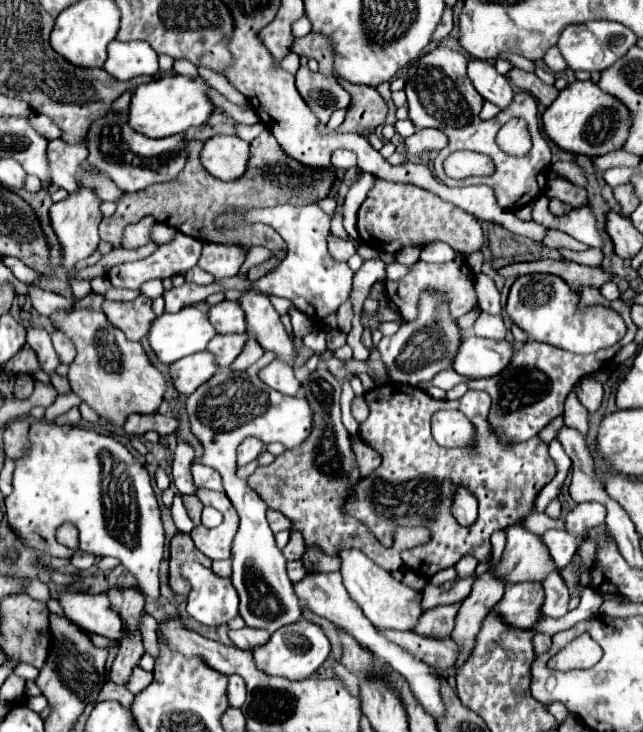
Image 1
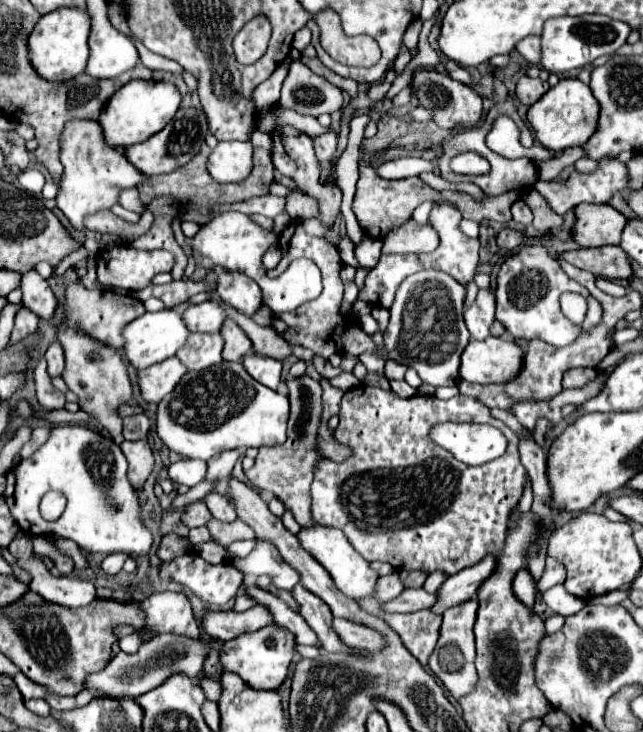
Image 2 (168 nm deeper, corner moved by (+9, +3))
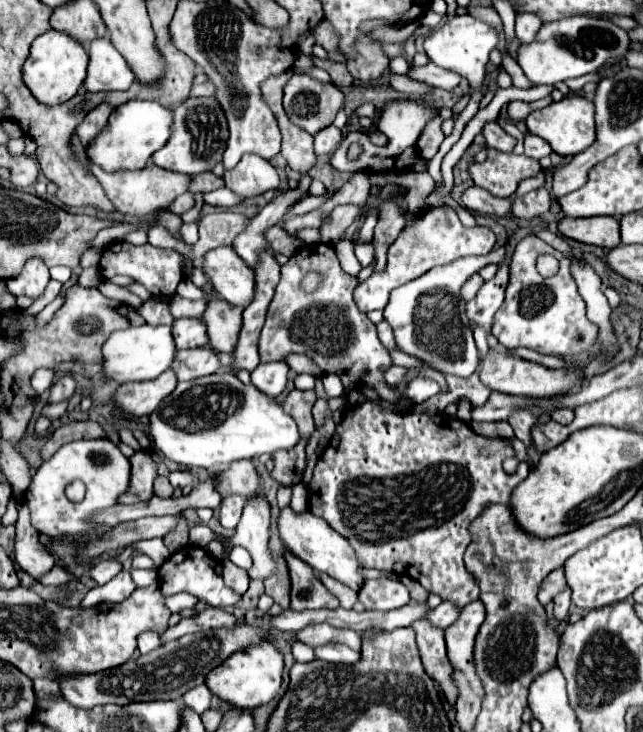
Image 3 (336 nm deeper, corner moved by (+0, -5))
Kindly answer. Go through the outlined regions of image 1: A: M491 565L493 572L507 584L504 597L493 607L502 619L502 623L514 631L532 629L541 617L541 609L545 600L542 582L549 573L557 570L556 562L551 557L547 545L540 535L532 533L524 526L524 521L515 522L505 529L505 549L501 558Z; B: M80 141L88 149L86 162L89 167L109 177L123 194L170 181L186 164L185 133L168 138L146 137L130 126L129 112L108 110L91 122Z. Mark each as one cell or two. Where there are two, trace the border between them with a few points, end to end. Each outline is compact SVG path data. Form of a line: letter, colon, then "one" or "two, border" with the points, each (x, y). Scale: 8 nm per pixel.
A: two, border (507, 584), (520, 581), (534, 581), (541, 584)
B: one

